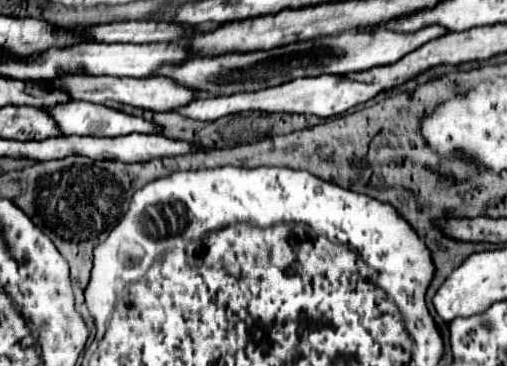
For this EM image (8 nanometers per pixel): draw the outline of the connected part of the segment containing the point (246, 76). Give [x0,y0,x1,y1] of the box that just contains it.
[153,25,445,97]

